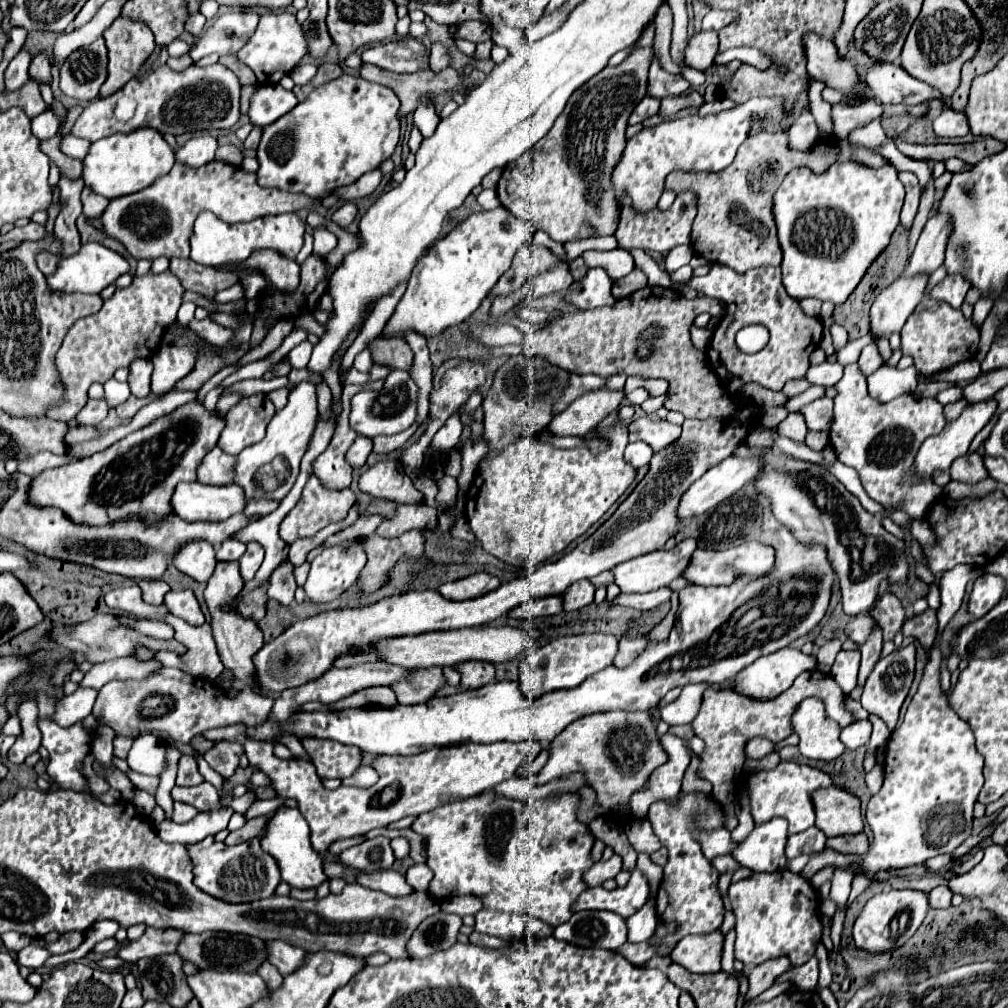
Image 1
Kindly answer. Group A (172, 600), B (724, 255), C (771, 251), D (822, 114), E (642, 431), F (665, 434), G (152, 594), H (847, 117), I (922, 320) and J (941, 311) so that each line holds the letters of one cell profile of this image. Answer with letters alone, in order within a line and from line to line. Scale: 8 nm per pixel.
A
B C
D
E F
G
H
I J

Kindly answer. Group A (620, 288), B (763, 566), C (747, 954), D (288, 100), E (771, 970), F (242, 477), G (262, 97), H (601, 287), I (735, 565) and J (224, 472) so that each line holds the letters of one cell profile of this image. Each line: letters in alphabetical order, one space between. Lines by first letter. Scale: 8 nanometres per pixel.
A
B I
C
D G
E
F
H
J

